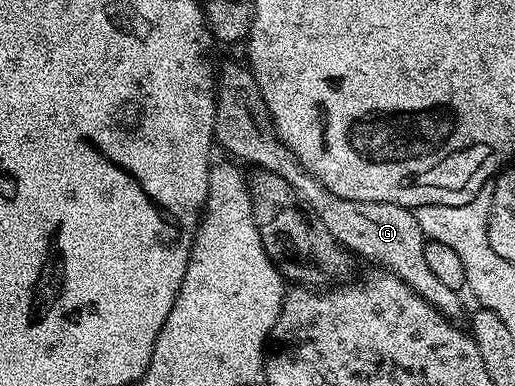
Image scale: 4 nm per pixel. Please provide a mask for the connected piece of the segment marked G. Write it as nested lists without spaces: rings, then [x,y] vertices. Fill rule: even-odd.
[[[243,62],[230,63],[224,68],[222,65],[217,72],[215,144],[223,147],[228,157],[244,165],[252,164],[252,169],[264,168],[277,174],[277,178],[285,178],[285,182],[289,182],[289,186],[293,186],[293,190],[297,190],[297,194],[310,206],[313,214],[325,222],[329,234],[333,234],[333,238],[337,238],[348,252],[373,260],[377,263],[374,265],[401,278],[401,282],[408,284],[448,320],[458,321],[463,312],[460,293],[445,286],[429,270],[425,262],[425,237],[414,211],[389,202],[357,202],[333,194],[313,174],[306,172],[299,159],[281,142],[250,67]]]

